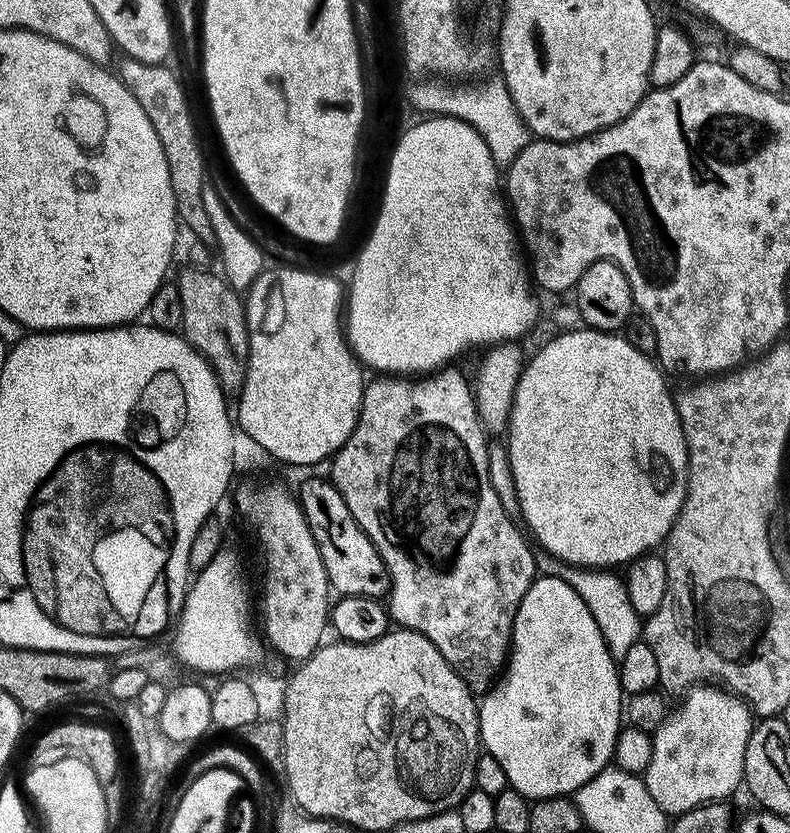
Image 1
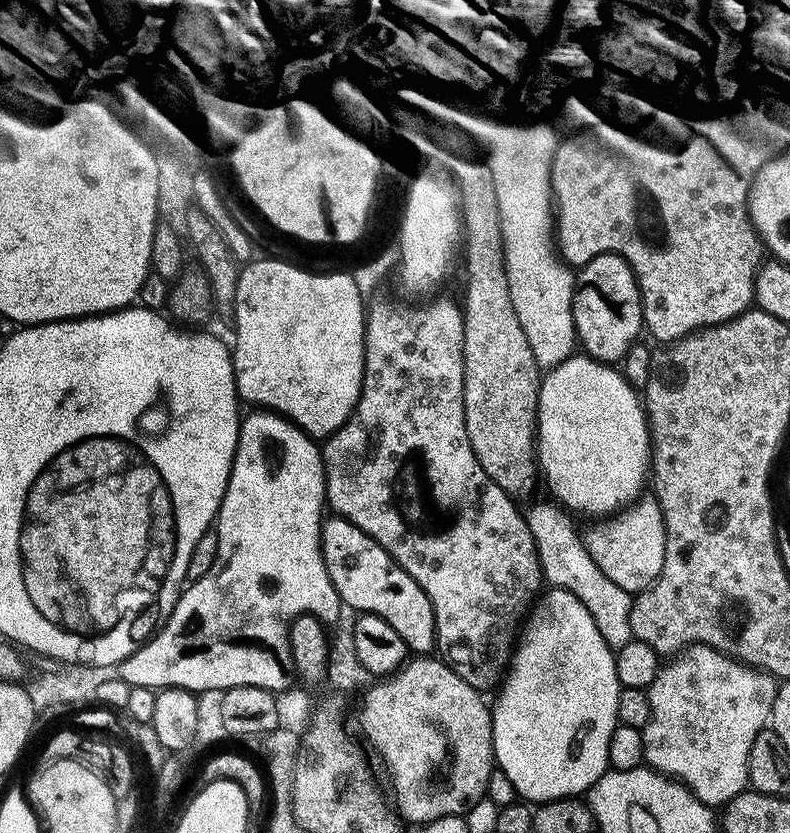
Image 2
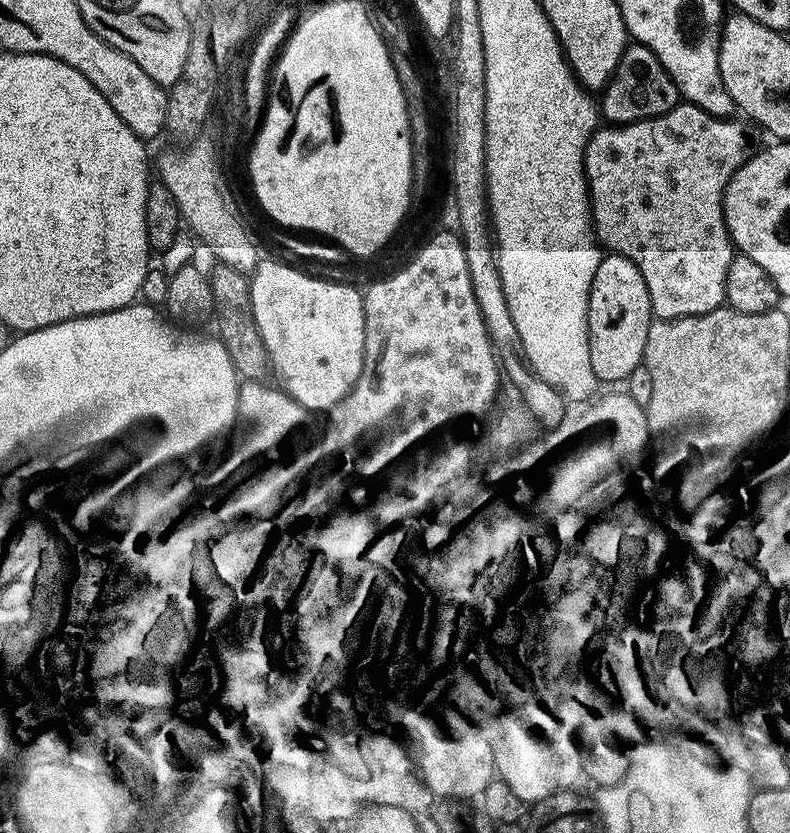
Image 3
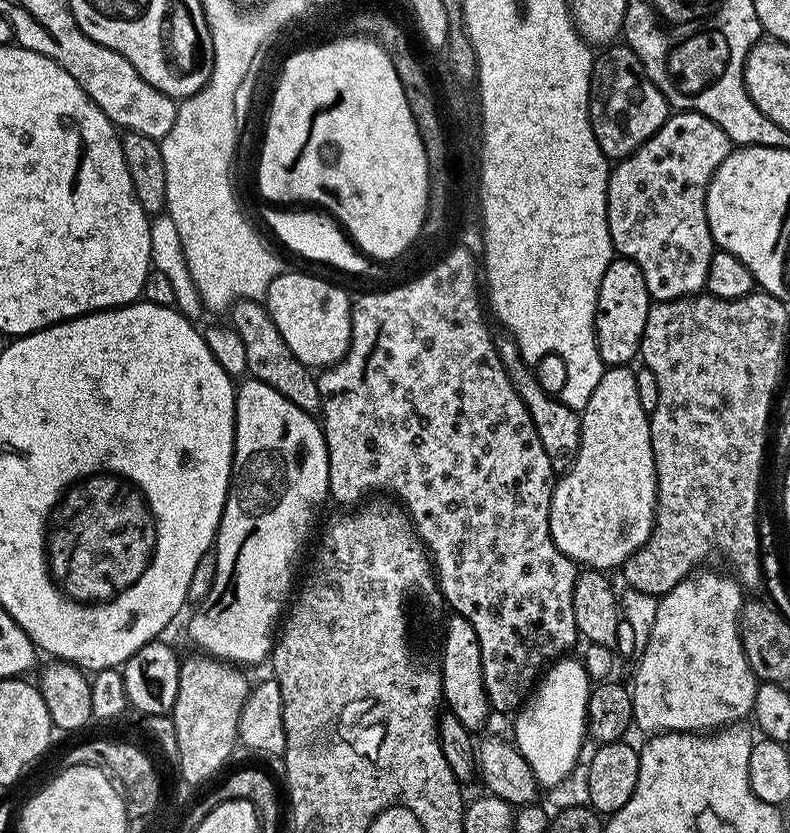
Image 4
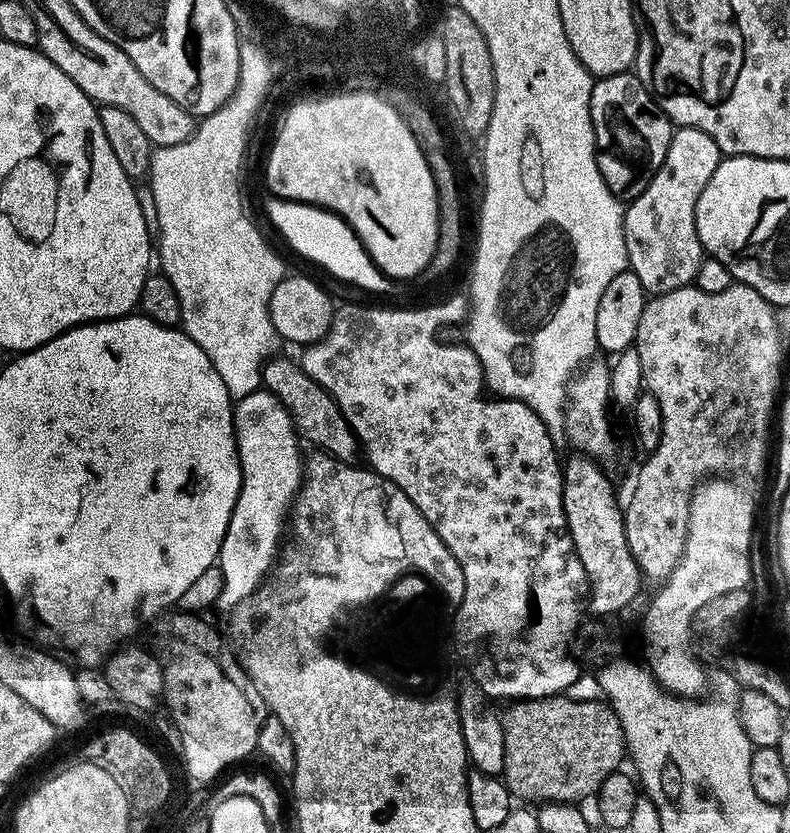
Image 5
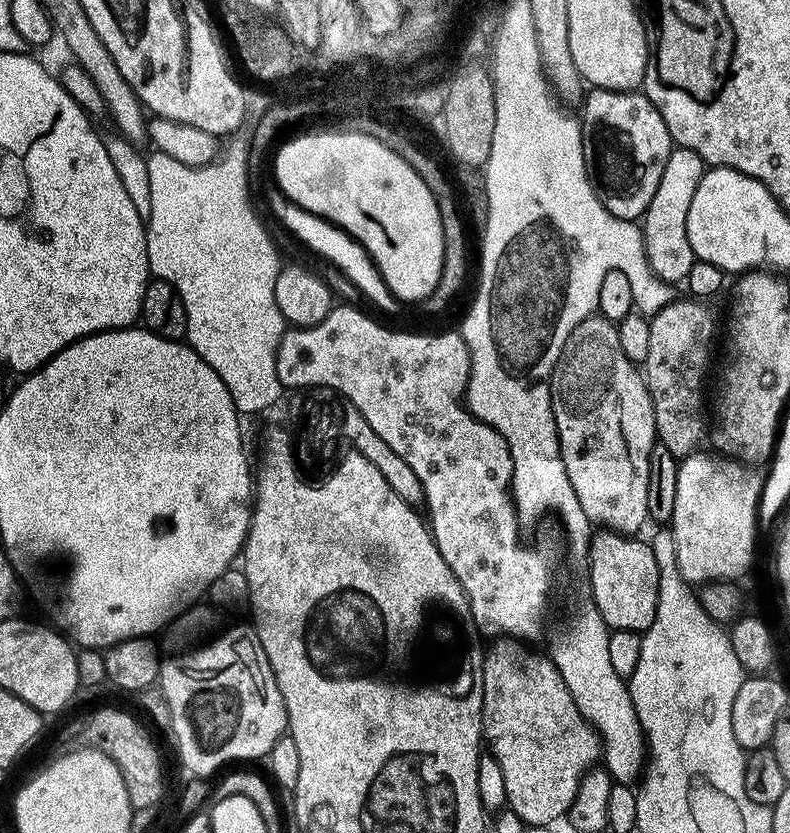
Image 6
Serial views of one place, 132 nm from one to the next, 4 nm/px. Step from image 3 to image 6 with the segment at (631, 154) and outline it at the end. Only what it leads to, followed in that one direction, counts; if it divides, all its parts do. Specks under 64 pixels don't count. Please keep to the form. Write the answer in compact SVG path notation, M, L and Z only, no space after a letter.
M673 147L666 170L662 170L662 182L658 182L658 190L654 190L654 198L650 198L650 206L642 217L644 249L650 270L657 278L673 286L679 285L679 280L680 283L687 281L690 266L696 260L690 238L686 238L686 214L690 214L694 190L698 190L698 182L702 182L705 171L704 160L698 158L694 150Z

